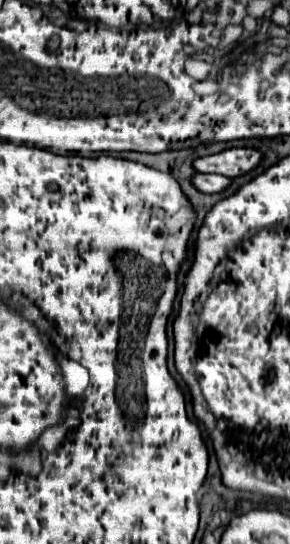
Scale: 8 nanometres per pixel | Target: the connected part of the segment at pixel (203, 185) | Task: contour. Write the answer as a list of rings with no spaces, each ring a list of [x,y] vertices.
[[[196,174],[194,184],[196,184],[196,188],[202,190],[202,192],[216,194],[216,192],[226,190],[226,188],[232,184],[232,180],[228,180],[226,176],[220,176],[220,174]]]

